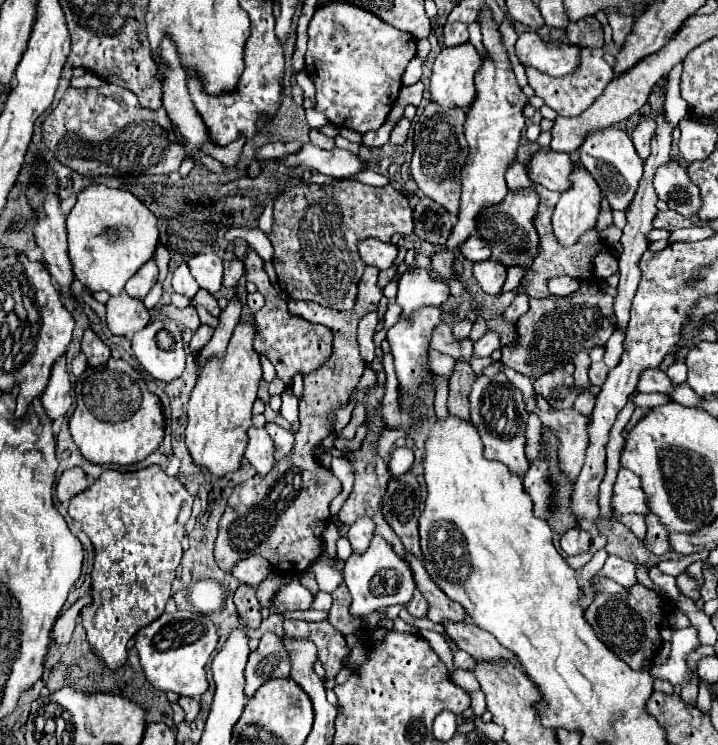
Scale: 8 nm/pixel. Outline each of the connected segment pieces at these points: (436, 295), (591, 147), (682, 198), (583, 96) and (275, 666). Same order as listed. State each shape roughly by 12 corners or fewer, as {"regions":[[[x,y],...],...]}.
{"regions":[[[427,270],[405,272],[397,304],[403,314],[421,306],[441,306],[449,298],[443,280]],[[617,128],[589,134],[579,160],[625,212],[643,160]],[[669,160],[655,170],[653,188],[685,218],[701,206],[687,168]],[[601,48],[553,78],[527,70],[529,86],[559,116],[585,112],[613,80]],[[265,632],[249,654],[245,694],[269,678],[289,678],[281,638]]]}

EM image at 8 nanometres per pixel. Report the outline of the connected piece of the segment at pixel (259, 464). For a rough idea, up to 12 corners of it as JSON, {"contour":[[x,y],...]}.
{"contour":[[265,428],[247,430],[245,458],[267,474],[273,444]]}

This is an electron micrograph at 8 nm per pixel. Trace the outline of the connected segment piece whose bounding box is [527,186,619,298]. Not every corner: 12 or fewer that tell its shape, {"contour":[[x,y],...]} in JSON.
{"contour":[[535,186],[541,254],[533,262],[529,298],[547,298],[547,280],[607,280],[617,256],[596,227],[561,246],[551,214],[557,192]]}

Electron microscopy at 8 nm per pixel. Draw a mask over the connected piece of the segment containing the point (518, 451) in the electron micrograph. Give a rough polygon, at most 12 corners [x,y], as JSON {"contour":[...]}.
{"contour":[[503,372],[477,376],[471,422],[485,458],[525,474],[527,412]]}

